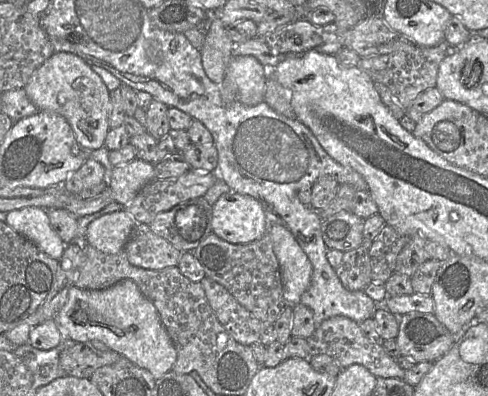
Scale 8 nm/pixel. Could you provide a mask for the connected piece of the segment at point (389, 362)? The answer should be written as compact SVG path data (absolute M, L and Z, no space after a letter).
M337 315L324 320L307 341L310 357L326 354L334 358L342 369L352 364L359 364L375 377L404 378L405 370L398 366L396 359L387 354L382 342L367 338L360 329L359 323L348 317Z

